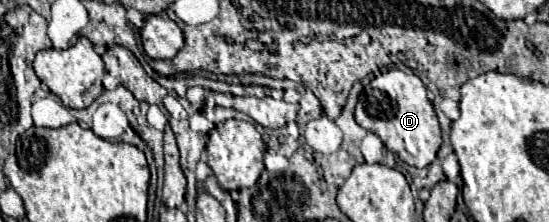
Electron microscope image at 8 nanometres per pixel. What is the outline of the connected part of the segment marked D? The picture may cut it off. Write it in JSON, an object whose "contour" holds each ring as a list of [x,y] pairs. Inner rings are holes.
{"contour":[[[389,70],[387,74],[371,80],[359,96],[355,120],[365,130],[375,132],[391,152],[415,168],[429,166],[441,148],[441,128],[437,114],[431,100],[427,98],[425,84],[415,74]]]}

